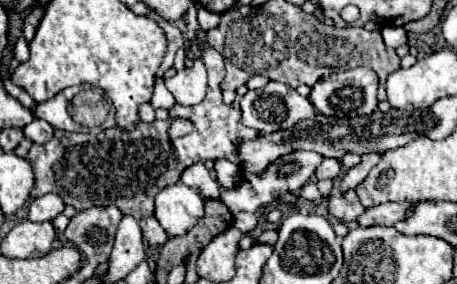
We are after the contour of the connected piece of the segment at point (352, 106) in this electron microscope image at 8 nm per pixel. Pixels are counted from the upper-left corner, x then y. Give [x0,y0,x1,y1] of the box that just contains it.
[308,67,378,117]

